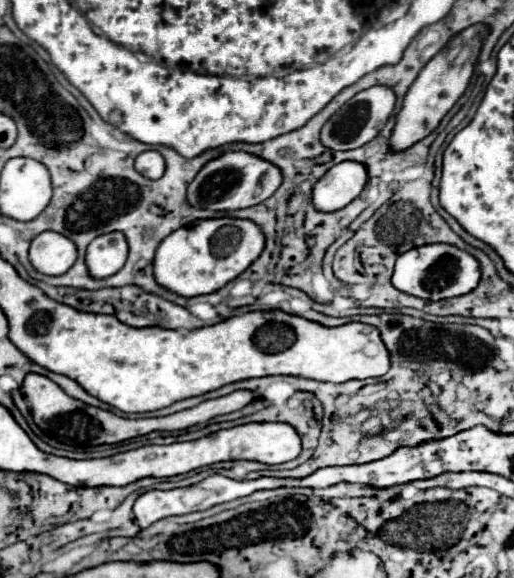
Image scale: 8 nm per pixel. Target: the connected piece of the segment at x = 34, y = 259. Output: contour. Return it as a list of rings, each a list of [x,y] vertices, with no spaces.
[[[45,231],[31,241],[29,261],[43,275],[63,275],[77,259],[77,247],[65,235]]]

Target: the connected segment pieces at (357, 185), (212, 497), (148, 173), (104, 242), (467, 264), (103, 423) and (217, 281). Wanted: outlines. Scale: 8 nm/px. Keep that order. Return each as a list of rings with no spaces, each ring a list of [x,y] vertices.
[[[343,161],[333,165],[311,191],[313,207],[321,213],[333,213],[349,205],[365,187],[367,171],[361,163]]]
[[[211,475],[197,485],[191,485],[191,487],[171,489],[171,491],[147,491],[135,501],[133,511],[135,511],[135,519],[137,519],[139,527],[145,529],[151,523],[165,519],[165,517],[171,517],[171,515],[187,515],[193,511],[205,511],[205,509],[211,509],[213,505],[227,503],[227,501],[233,501],[239,497],[247,497],[253,491],[277,489],[277,487],[303,487],[303,483],[301,483],[301,479],[273,479],[273,477],[261,477],[255,481],[235,481],[235,479],[229,479],[223,475]]]
[[[145,151],[135,159],[135,169],[147,179],[159,179],[165,173],[165,159],[159,151]]]
[[[109,233],[93,239],[85,253],[85,265],[93,279],[105,279],[115,275],[127,259],[127,243],[125,235]]]
[[[433,243],[433,245],[415,247],[399,255],[391,283],[395,289],[407,295],[429,299],[429,301],[439,301],[439,299],[449,299],[449,297],[457,297],[457,295],[465,295],[473,291],[479,283],[479,277],[481,277],[479,263],[469,253],[453,245]]]
[[[27,375],[23,385],[21,385],[21,393],[31,407],[33,421],[37,423],[37,427],[45,435],[49,435],[61,443],[67,443],[75,449],[85,449],[85,447],[95,447],[95,445],[105,445],[105,443],[119,443],[125,439],[147,435],[151,431],[183,431],[183,429],[189,429],[193,425],[207,423],[209,419],[213,419],[217,415],[239,411],[253,401],[251,391],[235,391],[231,395],[225,395],[225,397],[219,397],[213,401],[203,401],[197,407],[191,407],[191,409],[185,409],[185,411],[179,411],[179,413],[173,413],[167,417],[125,419],[125,417],[113,415],[111,411],[103,411],[103,409],[85,405],[85,403],[69,397],[59,385],[55,385],[51,379],[47,379],[43,375]]]
[[[203,219],[173,231],[155,251],[153,275],[155,281],[181,297],[197,297],[213,293],[241,275],[263,251],[265,237],[261,229],[247,219]]]

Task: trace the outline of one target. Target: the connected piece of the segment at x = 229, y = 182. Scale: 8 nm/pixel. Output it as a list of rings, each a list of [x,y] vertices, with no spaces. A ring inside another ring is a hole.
[[[225,153],[219,159],[209,161],[197,177],[187,187],[187,201],[197,209],[209,211],[237,211],[245,207],[253,207],[265,199],[269,199],[277,187],[281,185],[281,171],[265,159],[257,159],[249,153]]]

